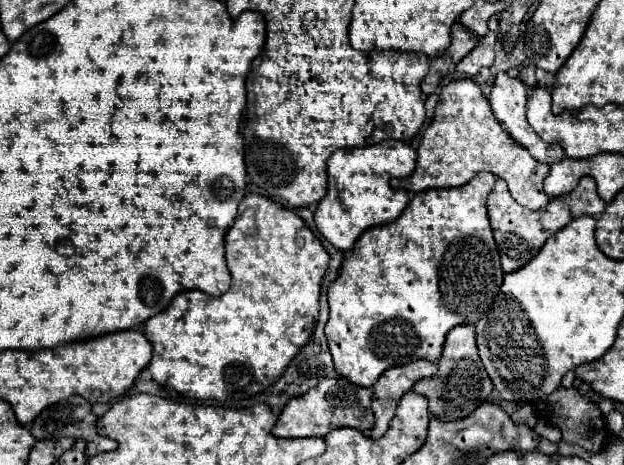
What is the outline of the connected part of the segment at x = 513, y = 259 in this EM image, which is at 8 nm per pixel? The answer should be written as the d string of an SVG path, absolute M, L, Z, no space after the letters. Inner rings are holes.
M584 176L570 194L552 198L546 208L536 210L536 212L516 204L516 200L512 200L506 184L498 178L494 190L488 196L488 218L490 218L490 226L494 230L494 240L500 250L504 272L514 272L520 266L528 264L538 254L538 250L544 246L544 242L552 234L556 234L560 228L570 224L574 218L580 218L586 214L598 218L604 212L604 208L606 208L606 202L598 196L596 182L590 176Z

